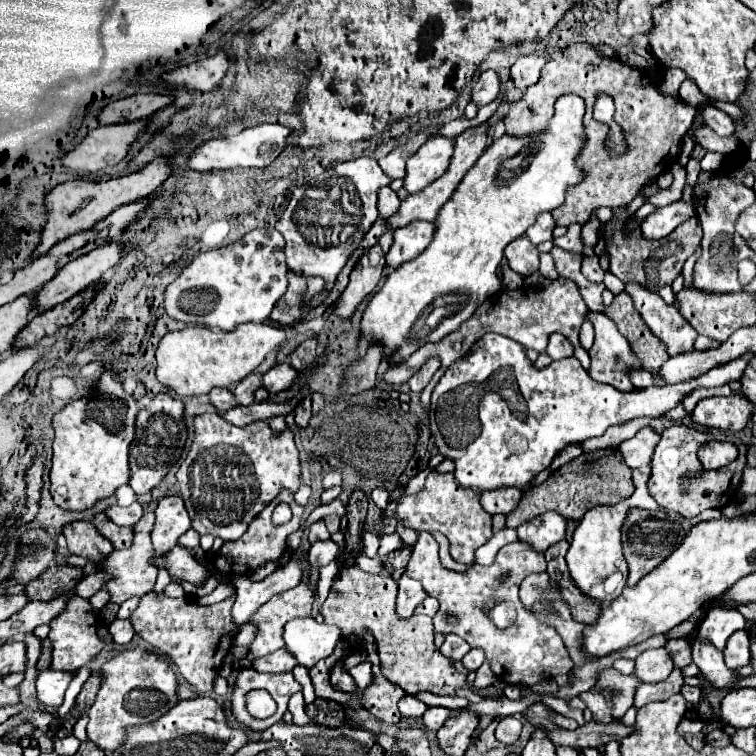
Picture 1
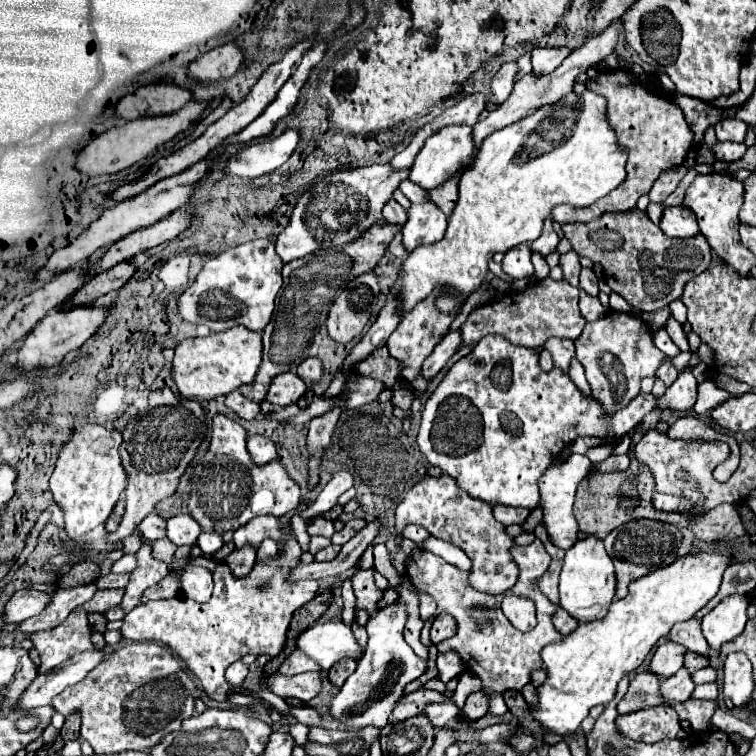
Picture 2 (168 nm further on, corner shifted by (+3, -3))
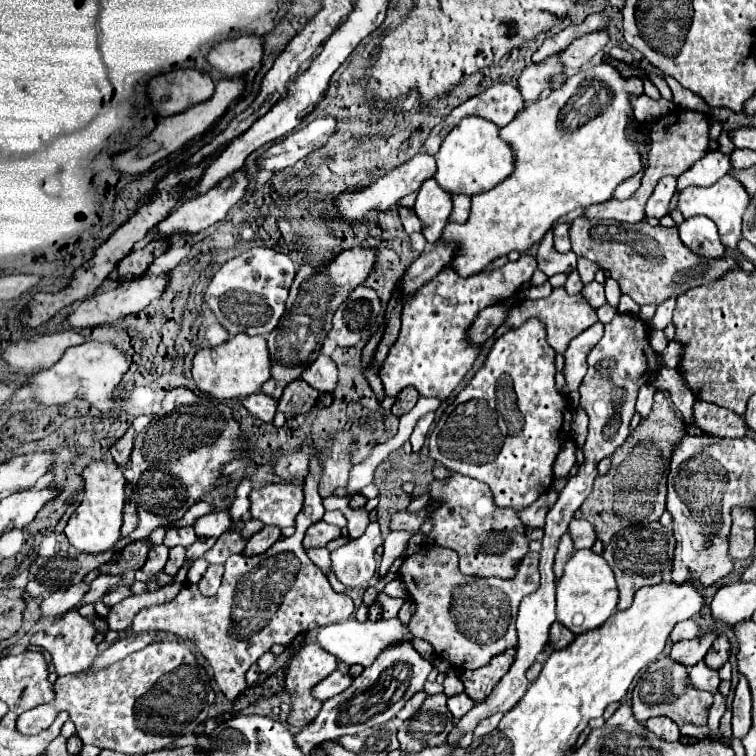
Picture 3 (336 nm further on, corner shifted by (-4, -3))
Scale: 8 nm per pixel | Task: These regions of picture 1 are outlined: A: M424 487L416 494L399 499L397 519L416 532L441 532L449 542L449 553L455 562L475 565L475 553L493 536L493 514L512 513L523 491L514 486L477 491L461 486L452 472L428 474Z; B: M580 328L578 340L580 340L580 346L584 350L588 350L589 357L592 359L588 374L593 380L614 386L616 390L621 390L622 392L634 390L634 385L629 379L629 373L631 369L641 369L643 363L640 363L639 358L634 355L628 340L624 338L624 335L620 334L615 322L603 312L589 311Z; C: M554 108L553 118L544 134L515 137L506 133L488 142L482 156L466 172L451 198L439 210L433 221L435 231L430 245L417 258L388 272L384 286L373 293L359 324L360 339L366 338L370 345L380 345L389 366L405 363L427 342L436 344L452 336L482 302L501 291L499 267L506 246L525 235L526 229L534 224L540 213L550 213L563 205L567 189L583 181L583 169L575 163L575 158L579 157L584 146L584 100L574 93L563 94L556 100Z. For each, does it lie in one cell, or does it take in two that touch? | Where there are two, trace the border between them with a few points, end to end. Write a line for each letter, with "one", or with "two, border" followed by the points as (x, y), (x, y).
A: two, border (480, 491), (479, 503), (492, 515)
B: two, border (587, 315), (593, 325), (593, 344), (589, 350)
C: one

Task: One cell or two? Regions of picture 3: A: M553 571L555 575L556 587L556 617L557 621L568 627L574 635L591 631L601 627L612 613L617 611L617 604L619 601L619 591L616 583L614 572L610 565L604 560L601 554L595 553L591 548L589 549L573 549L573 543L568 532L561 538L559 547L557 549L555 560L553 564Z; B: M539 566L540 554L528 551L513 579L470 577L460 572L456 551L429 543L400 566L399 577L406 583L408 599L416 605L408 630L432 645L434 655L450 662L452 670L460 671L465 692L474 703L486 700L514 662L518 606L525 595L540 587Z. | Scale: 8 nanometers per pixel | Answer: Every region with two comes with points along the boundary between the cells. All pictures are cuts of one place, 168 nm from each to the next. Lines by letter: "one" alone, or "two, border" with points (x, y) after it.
A: two, border (575, 550), (564, 565), (561, 577), (557, 582)
B: two, border (515, 648), (512, 647), (500, 652), (480, 668), (462, 669), (460, 671)

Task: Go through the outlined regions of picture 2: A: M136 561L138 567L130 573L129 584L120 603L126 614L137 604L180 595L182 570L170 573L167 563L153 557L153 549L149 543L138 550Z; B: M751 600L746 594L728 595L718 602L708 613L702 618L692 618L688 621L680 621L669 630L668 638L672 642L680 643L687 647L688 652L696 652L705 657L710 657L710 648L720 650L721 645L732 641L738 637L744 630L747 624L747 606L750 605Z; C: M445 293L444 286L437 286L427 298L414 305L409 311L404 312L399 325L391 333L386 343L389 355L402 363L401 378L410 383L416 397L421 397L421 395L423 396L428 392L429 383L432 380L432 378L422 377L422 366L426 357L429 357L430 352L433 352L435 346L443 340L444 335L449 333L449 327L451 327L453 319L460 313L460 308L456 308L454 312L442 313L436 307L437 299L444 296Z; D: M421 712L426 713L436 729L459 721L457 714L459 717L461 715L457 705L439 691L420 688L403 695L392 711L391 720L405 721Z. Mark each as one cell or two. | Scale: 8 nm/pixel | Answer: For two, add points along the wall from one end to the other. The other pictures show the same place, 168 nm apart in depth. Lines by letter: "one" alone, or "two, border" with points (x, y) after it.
A: two, border (169, 573), (142, 593), (139, 599), (140, 603)
B: two, border (702, 619), (702, 635), (710, 647)
C: one
D: two, border (449, 699), (430, 703), (424, 711)

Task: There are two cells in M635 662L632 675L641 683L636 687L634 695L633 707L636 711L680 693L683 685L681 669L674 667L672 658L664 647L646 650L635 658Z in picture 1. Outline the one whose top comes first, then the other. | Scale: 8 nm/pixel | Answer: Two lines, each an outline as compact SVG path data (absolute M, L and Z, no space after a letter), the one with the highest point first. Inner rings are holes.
M662 648L650 649L635 658L633 677L640 683L655 683L666 680L672 673L674 664L668 651Z
M673 668L672 673L666 680L655 683L641 683L636 687L633 707L639 711L645 705L653 702L666 700L673 694L680 693L683 685L683 675L681 669Z

